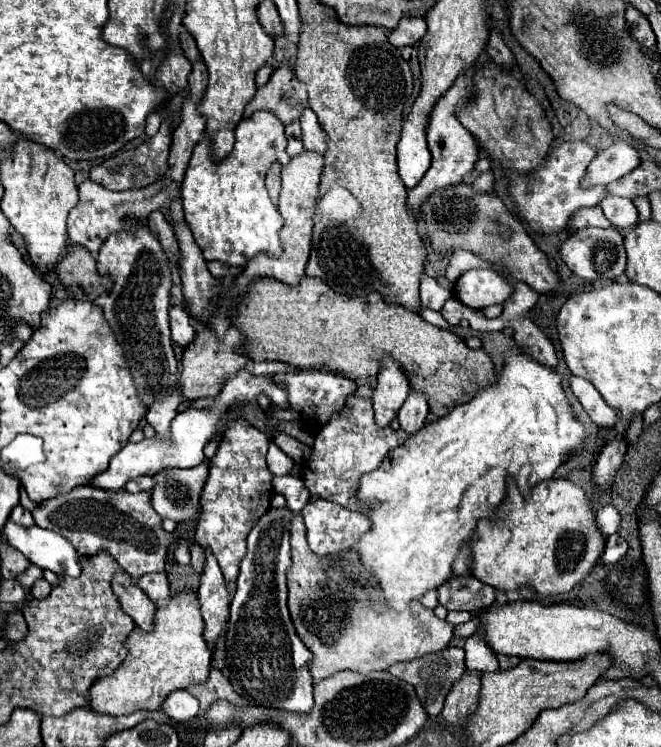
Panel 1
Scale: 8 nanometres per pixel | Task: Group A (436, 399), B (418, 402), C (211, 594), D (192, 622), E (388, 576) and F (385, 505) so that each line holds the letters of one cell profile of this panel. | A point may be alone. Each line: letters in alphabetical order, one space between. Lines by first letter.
A
B
C
D
E F

